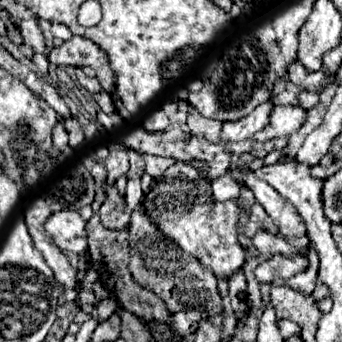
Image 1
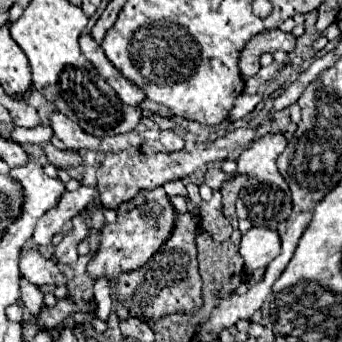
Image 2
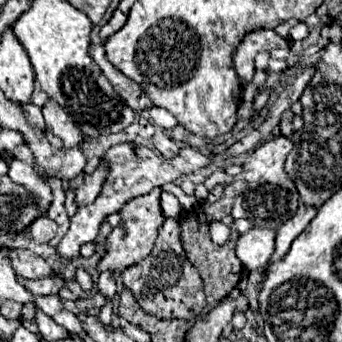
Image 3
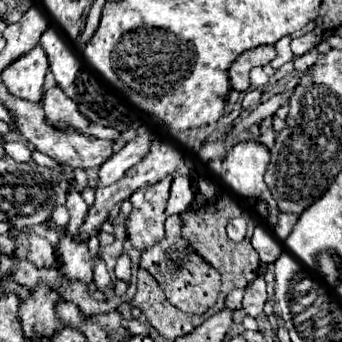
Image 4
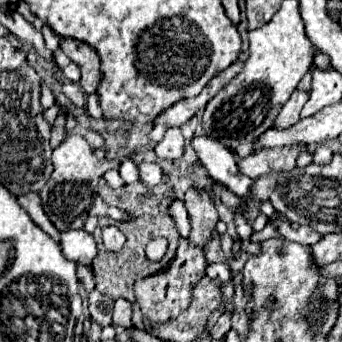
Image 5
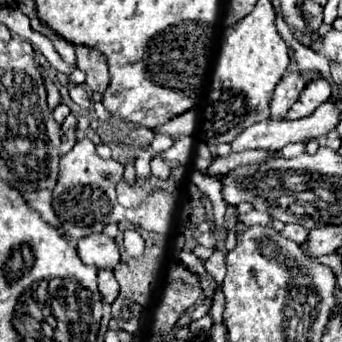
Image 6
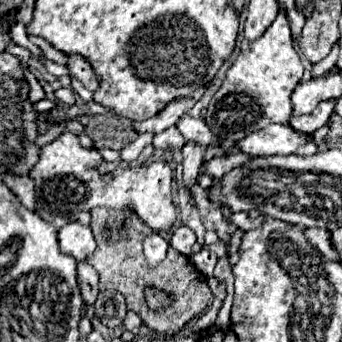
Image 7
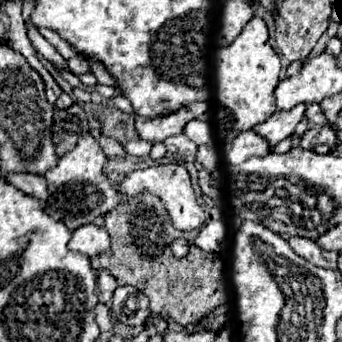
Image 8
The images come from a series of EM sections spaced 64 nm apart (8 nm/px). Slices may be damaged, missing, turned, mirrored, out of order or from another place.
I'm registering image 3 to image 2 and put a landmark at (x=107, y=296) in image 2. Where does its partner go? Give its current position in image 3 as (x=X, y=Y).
(x=108, y=297)

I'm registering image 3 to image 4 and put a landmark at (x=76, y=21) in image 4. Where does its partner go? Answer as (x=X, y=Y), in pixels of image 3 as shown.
(x=98, y=10)

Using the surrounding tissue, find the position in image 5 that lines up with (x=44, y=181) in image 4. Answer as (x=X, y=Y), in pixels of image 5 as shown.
(x=307, y=190)

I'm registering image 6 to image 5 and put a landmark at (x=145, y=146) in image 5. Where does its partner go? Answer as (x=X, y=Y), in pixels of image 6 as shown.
(x=158, y=149)

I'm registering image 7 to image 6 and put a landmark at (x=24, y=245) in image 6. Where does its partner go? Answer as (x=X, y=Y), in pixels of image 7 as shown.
(x=11, y=238)

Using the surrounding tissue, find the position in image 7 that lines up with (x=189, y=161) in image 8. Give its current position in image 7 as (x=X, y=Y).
(x=173, y=157)

